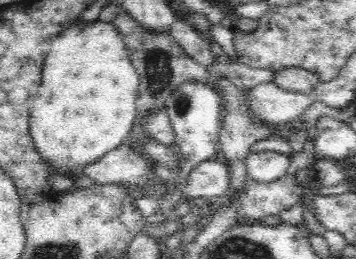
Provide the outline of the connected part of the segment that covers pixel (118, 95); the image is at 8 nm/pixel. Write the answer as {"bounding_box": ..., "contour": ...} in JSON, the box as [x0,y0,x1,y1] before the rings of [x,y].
{"bounding_box":[29,20,140,175],"contour":[[[95,20],[93,22],[77,23],[71,25],[70,28],[63,30],[52,43],[51,49],[47,53],[44,64],[42,66],[43,70],[41,72],[41,88],[39,88],[39,94],[35,98],[39,98],[37,102],[39,104],[31,104],[31,120],[29,121],[31,128],[31,139],[35,143],[35,148],[37,148],[38,153],[43,158],[46,158],[52,166],[54,166],[55,174],[67,175],[77,175],[77,172],[81,170],[79,166],[87,166],[95,160],[99,160],[105,154],[105,152],[113,151],[120,145],[126,144],[127,138],[131,133],[133,122],[135,121],[136,112],[136,100],[138,94],[138,84],[140,83],[140,77],[135,67],[133,67],[133,62],[129,53],[127,51],[127,43],[125,43],[125,37],[119,33],[119,27],[115,27],[111,22],[101,22],[100,20]]]}

